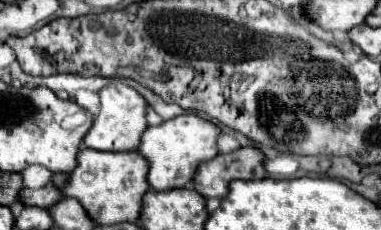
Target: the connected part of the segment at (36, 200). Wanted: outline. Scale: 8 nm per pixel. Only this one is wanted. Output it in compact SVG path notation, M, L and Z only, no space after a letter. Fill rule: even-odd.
M47 184L43 188L37 188L37 190L21 190L21 202L25 206L41 206L41 208L49 208L53 204L57 204L59 200L63 200L63 194L61 190L55 186L55 184Z

